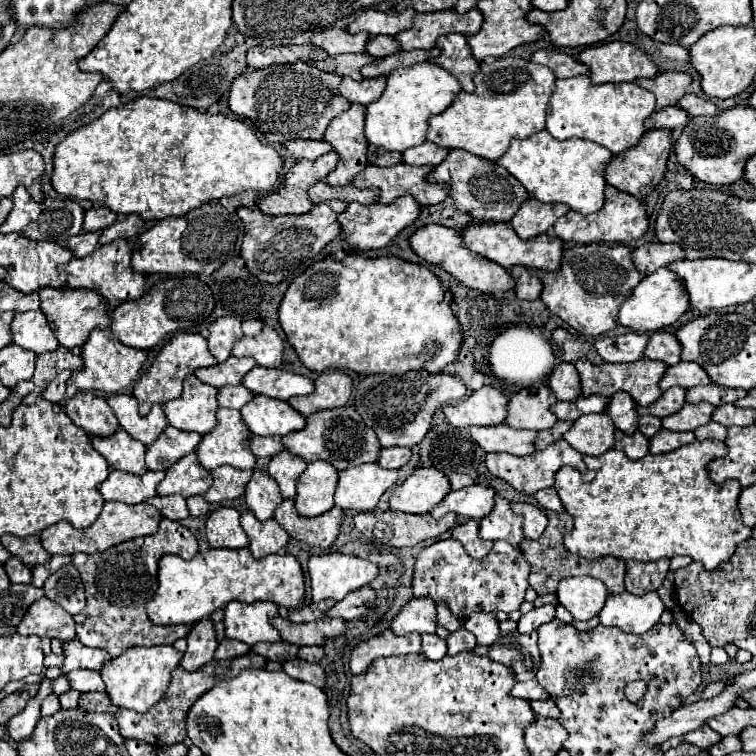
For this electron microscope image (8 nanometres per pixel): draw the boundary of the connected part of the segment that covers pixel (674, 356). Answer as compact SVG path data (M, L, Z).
M652 333L644 349L644 357L664 361L666 365L676 365L680 361L680 343L672 333Z

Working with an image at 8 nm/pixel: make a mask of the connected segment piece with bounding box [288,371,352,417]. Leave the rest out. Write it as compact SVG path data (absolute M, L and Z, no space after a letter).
M324 371L314 381L314 391L304 397L290 397L288 403L308 417L324 407L344 407L352 395L352 379L342 371Z

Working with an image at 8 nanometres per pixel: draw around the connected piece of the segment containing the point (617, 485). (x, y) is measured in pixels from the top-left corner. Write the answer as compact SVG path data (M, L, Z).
M694 439L692 443L674 449L662 455L646 455L642 459L628 459L624 453L616 449L608 449L608 453L598 457L584 457L586 471L578 471L572 467L562 467L556 473L556 493L564 505L564 509L574 519L574 529L564 537L564 545L570 553L580 555L584 559L598 559L604 555L612 555L618 559L634 559L634 561L656 561L656 559L672 559L676 555L688 555L694 561L700 561L704 569L712 571L716 565L728 561L736 551L736 545L744 543L752 537L752 529L742 523L738 511L738 495L742 486L736 480L727 480L723 485L710 481L706 465L714 457L724 457L728 447L716 439Z

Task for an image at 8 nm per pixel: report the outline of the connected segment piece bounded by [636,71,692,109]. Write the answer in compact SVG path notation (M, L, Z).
M668 71L668 73L658 73L658 77L652 79L636 79L636 83L656 95L656 109L668 107L668 105L678 105L678 99L688 91L692 77L688 73L678 73L678 71Z

